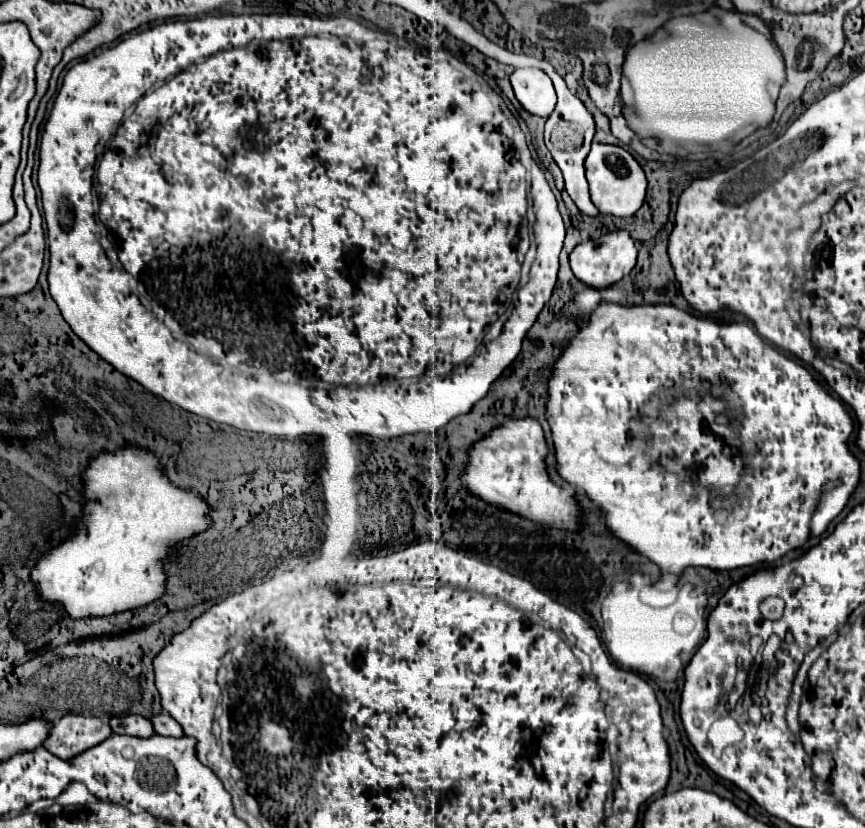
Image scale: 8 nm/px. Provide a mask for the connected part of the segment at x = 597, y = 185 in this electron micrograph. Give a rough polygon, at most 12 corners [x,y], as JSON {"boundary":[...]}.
{"boundary":[[594,142],[590,196],[602,214],[632,216],[646,176],[622,146]]}

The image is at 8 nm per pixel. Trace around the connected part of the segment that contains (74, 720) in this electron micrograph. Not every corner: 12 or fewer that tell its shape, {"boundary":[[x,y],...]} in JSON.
{"boundary":[[68,714],[52,724],[44,748],[62,760],[104,742],[100,718]]}

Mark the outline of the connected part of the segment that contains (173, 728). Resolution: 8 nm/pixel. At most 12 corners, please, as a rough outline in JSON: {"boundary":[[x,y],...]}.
{"boundary":[[168,712],[154,716],[156,734],[184,736],[180,726]]}

